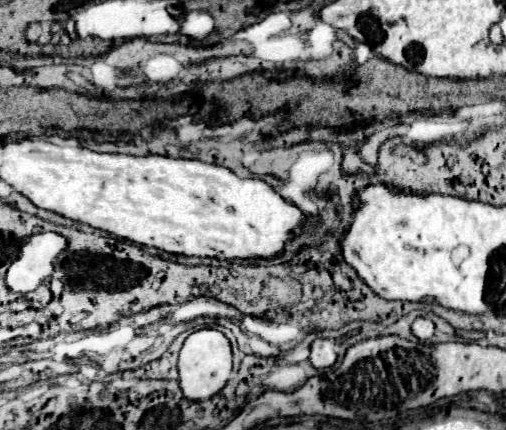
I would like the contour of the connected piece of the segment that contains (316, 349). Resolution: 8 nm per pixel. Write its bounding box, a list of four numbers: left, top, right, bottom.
[309,339,337,369]

